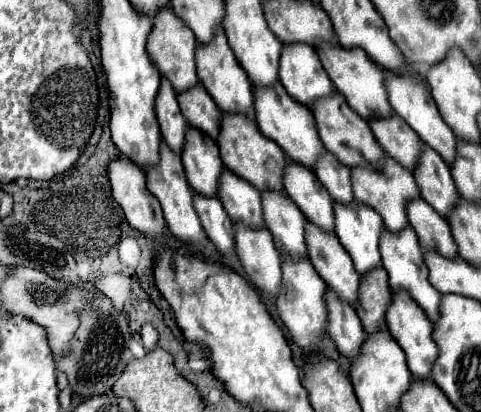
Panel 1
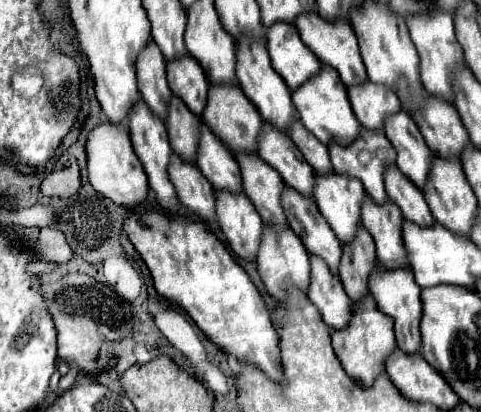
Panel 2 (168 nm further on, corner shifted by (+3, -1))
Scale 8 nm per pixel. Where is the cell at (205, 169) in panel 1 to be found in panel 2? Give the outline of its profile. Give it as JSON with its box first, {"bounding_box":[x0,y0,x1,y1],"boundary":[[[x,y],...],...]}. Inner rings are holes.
{"bounding_box":[167,96,199,160],"boundary":[[[171,96],[167,108],[167,134],[173,150],[185,158],[195,160],[197,142],[199,142],[199,118],[189,114],[189,108],[181,102],[181,98]]]}

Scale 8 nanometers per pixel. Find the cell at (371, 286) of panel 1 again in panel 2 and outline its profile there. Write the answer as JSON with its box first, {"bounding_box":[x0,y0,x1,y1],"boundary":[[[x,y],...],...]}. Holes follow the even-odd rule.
{"bounding_box":[339,226,377,300],"boundary":[[[361,226],[357,242],[353,242],[353,246],[343,246],[343,256],[339,264],[339,278],[351,300],[359,300],[369,294],[367,280],[375,264],[377,264],[375,242],[373,238],[369,238],[369,232]]]}

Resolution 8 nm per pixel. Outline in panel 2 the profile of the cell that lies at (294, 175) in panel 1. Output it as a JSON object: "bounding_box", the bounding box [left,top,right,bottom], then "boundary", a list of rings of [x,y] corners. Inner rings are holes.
{"bounding_box":[257,122,313,196],"boundary":[[[263,122],[261,150],[257,154],[281,174],[285,184],[305,196],[313,196],[313,168],[301,158],[301,150],[293,146],[289,134],[281,134],[277,126]]]}

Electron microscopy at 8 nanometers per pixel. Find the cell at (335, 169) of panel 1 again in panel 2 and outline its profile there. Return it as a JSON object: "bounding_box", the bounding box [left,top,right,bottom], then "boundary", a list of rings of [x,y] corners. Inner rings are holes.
{"bounding_box":[289,118,331,174],"boundary":[[[297,118],[297,122],[293,122],[293,130],[289,130],[289,132],[291,132],[289,134],[291,140],[303,152],[305,160],[313,166],[315,172],[323,174],[323,172],[331,170],[327,146],[321,146],[321,142],[317,142],[317,138],[313,138],[313,134],[309,134],[309,130],[305,130],[305,126],[301,126],[299,118]]]}

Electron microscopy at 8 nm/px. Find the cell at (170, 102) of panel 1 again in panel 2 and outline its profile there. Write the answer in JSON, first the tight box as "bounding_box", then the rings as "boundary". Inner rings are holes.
{"bounding_box":[137,38,171,120],"boundary":[[[151,38],[149,48],[145,48],[145,54],[137,58],[137,82],[137,86],[141,86],[141,96],[147,106],[153,110],[153,114],[165,120],[171,90],[165,76],[165,58],[161,58],[161,50],[153,46]]]}

